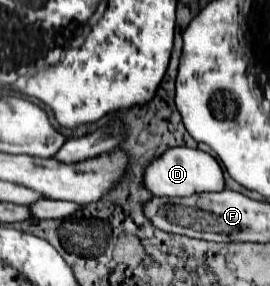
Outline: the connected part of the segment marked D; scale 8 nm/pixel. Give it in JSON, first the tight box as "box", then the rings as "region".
{"box":[143,147,225,197],"region":[[[171,147],[163,155],[155,157],[143,171],[143,187],[151,195],[165,197],[187,197],[203,191],[223,191],[225,181],[219,163],[205,151],[189,147]]]}

